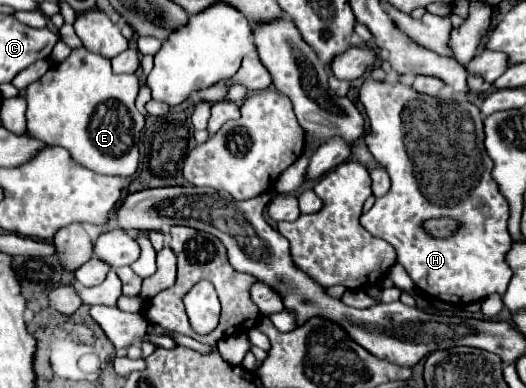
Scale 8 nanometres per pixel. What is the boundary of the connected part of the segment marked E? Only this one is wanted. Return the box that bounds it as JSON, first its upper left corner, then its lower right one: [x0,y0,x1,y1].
[26,47,144,177]

